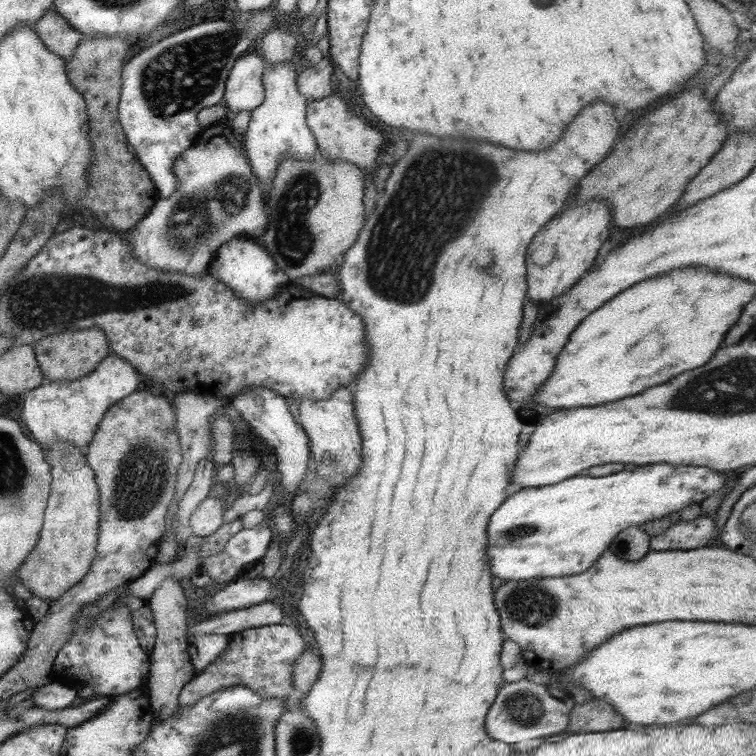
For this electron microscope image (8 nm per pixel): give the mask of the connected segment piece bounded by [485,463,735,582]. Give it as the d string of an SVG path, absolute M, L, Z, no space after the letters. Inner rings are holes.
M659 463L645 466L637 466L635 470L623 470L623 472L617 472L617 474L609 474L609 476L597 476L597 478L591 478L591 476L575 476L575 478L566 478L557 484L536 486L536 487L521 487L519 492L508 496L495 512L488 518L486 533L487 542L486 545L486 557L488 565L493 577L501 578L505 581L527 580L533 578L547 578L547 576L567 576L567 574L581 574L583 570L587 570L599 556L601 552L607 550L607 546L611 544L611 540L615 538L625 528L631 528L632 526L639 527L641 524L645 524L650 520L657 520L658 518L665 518L673 512L679 512L687 506L692 504L699 504L704 498L709 498L714 494L724 490L726 486L733 486L735 480L733 480L733 474L735 472L723 472L720 473L716 470L704 466L675 466L667 463Z

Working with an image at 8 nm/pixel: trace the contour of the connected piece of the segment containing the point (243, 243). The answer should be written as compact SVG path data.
M233 237L222 242L222 245L215 248L211 255L211 262L207 266L206 273L216 281L227 285L229 289L233 289L240 299L250 305L267 300L289 282L285 274L275 267L266 250L257 246L257 240L248 237Z

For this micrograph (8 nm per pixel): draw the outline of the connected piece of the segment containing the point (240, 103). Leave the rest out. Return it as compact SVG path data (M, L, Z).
M252 51L246 52L234 62L222 96L233 114L251 111L263 102L263 65L263 59Z

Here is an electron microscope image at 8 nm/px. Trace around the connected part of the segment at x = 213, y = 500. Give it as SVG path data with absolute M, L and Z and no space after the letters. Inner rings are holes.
M219 497L204 498L189 519L195 536L209 536L223 524L223 502Z

